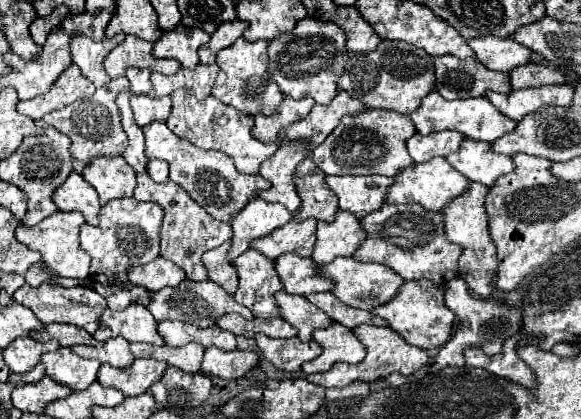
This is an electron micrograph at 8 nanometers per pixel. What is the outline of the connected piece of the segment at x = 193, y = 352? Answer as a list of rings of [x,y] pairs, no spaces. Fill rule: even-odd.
[[[132,343],[130,351],[134,357],[158,359],[190,373],[200,371],[200,361],[204,355],[204,347],[198,343],[188,343],[184,347],[168,347],[168,345],[154,347],[154,345],[144,345],[144,343]]]

